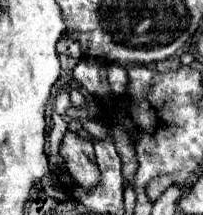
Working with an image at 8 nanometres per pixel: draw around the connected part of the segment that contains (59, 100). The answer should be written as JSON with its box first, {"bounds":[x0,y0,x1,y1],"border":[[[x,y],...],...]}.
{"bounds":[53,90,73,114],"border":[[[59,90],[57,94],[55,94],[55,102],[53,102],[53,110],[57,112],[57,114],[65,114],[69,108],[73,108],[73,104],[71,104],[71,100],[69,100],[69,92],[67,90]]]}

